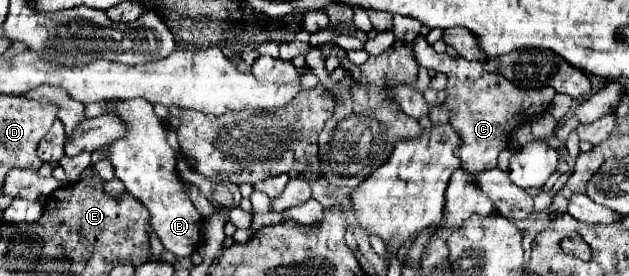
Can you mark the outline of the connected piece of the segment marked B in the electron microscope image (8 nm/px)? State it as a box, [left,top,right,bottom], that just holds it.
[104,99,202,257]

